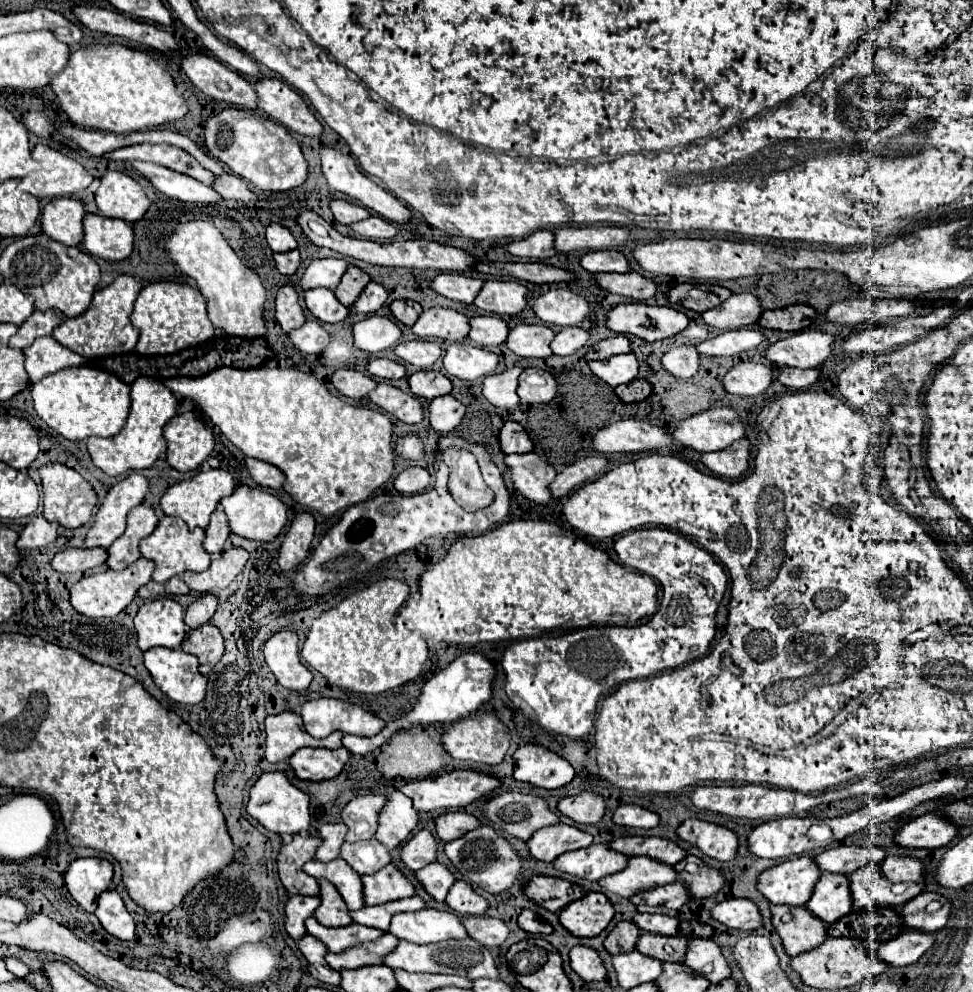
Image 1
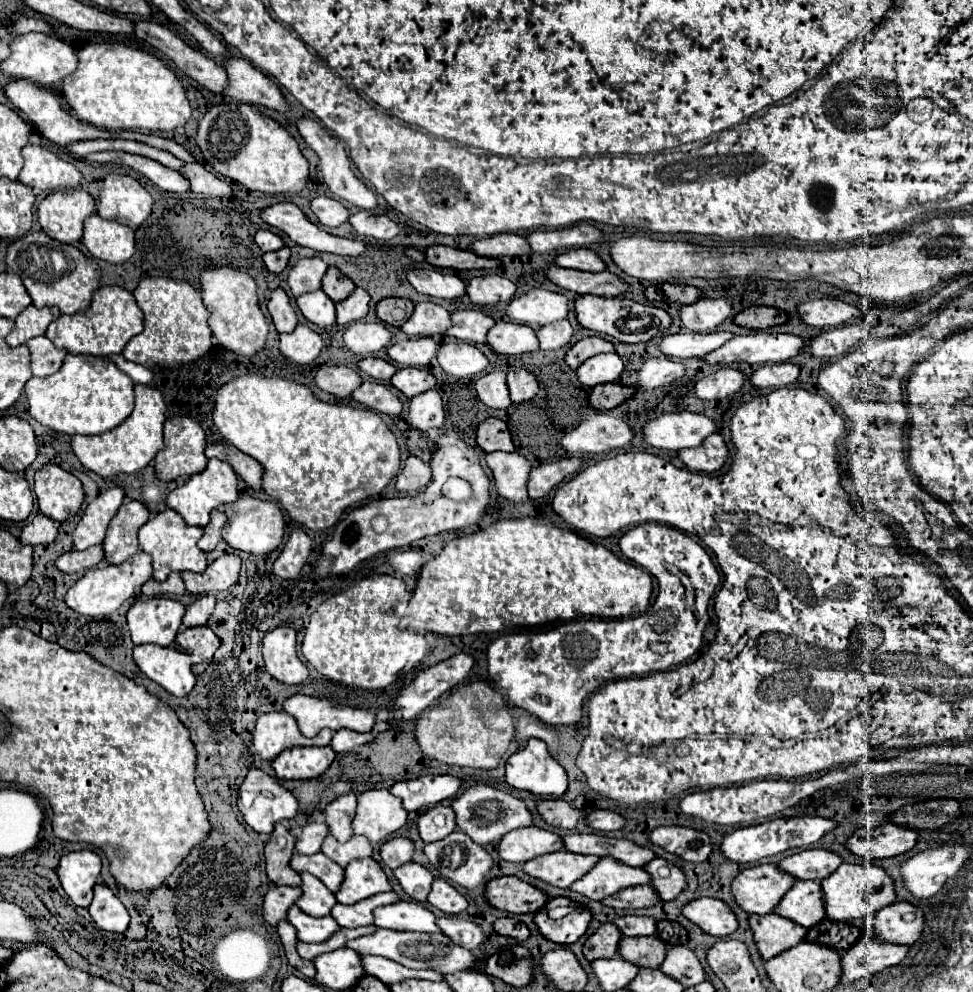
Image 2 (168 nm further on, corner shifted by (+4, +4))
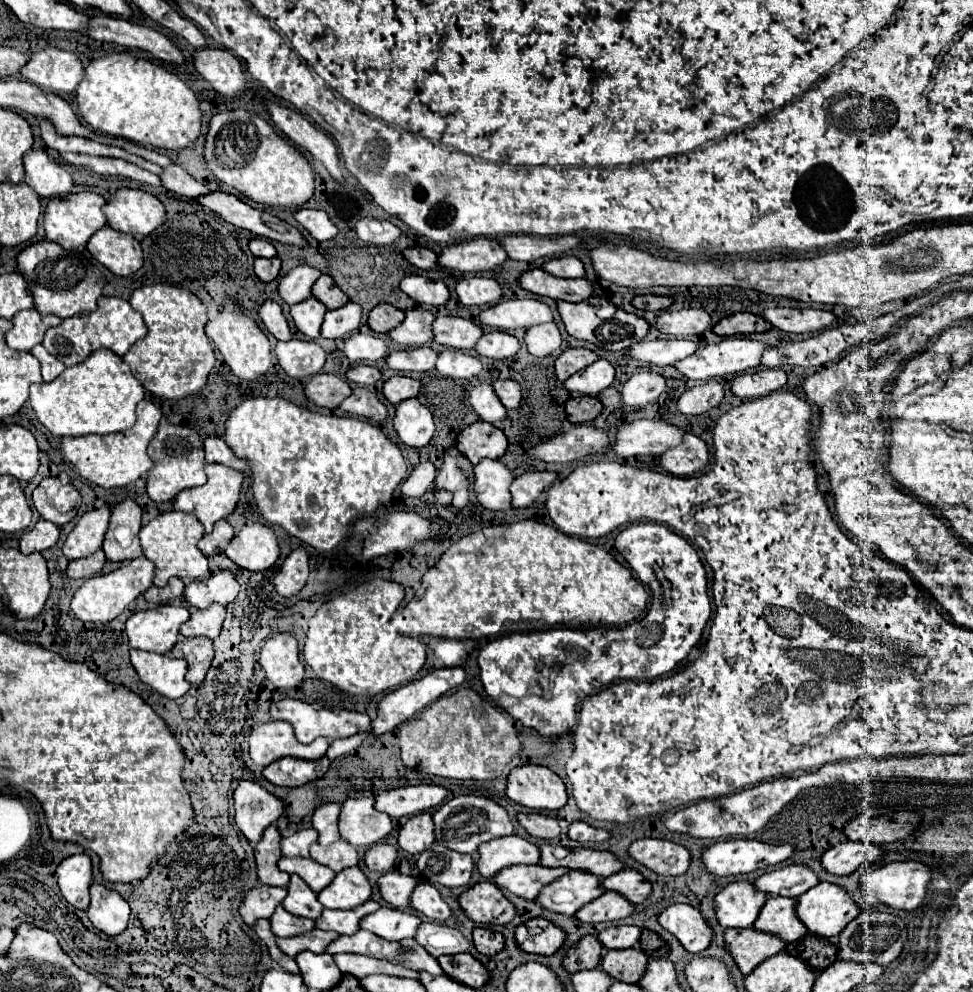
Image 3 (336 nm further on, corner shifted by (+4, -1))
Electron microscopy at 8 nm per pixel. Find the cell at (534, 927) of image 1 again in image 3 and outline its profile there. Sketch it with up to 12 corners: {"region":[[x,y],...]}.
{"region":[[473,930],[475,948],[495,956],[505,946],[501,932]]}

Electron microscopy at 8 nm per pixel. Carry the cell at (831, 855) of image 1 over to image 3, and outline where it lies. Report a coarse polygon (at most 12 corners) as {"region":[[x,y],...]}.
{"region":[[793,864],[755,880],[769,896],[797,898],[819,884],[805,864]]}

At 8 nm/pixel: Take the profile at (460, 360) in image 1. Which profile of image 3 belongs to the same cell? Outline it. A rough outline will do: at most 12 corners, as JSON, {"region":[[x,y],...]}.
{"region":[[443,350],[437,370],[447,378],[475,378],[483,370],[477,356]]}

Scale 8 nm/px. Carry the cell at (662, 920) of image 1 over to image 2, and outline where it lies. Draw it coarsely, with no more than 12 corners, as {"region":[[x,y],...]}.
{"region":[[635,915],[613,921],[625,937],[655,935],[651,917]]}

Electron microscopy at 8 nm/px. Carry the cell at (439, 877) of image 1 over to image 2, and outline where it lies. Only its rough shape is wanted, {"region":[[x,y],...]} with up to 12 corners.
{"region":[[419,863],[395,873],[401,889],[417,903],[427,901],[433,873]]}

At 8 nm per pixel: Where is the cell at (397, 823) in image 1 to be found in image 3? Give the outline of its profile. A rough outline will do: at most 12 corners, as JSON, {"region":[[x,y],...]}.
{"region":[[375,798],[343,802],[339,834],[371,846],[393,830]]}

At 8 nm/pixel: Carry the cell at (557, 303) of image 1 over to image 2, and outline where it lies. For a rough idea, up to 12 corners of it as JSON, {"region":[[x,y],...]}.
{"region":[[537,287],[511,299],[505,315],[541,327],[567,317],[567,297]]}

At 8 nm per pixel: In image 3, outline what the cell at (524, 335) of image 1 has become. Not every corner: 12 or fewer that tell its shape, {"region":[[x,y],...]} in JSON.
{"region":[[509,332],[483,334],[475,346],[479,356],[511,358],[521,342]]}

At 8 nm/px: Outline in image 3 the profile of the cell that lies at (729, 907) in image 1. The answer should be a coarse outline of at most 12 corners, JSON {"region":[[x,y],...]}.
{"region":[[669,906],[659,924],[673,932],[689,952],[703,952],[713,928],[701,910]]}

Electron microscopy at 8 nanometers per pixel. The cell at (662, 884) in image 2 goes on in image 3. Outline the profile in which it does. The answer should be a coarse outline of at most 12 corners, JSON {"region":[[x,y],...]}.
{"region":[[621,870],[603,878],[607,890],[643,904],[653,892],[641,872]]}

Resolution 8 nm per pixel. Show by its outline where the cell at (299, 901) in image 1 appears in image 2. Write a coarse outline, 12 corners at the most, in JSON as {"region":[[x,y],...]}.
{"region":[[271,885],[263,897],[263,919],[283,921],[301,895],[299,887]]}

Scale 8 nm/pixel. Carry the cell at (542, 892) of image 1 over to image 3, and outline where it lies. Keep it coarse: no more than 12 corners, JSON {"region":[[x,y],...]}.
{"region":[[489,880],[461,894],[459,904],[479,924],[509,924],[517,908]]}

